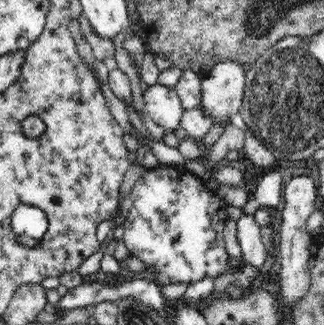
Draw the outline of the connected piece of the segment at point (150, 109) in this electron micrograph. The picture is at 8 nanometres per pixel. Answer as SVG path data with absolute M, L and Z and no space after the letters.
M159 84L148 86L143 92L144 111L161 127L167 130L178 130L182 113L185 111L174 88Z

